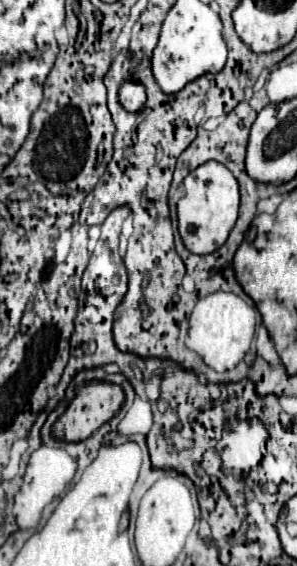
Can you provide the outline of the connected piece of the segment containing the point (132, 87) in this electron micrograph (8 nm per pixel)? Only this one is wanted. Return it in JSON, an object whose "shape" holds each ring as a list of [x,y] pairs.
{"shape":[[[127,79],[119,89],[119,103],[129,113],[139,113],[147,101],[147,93],[141,81]]]}

